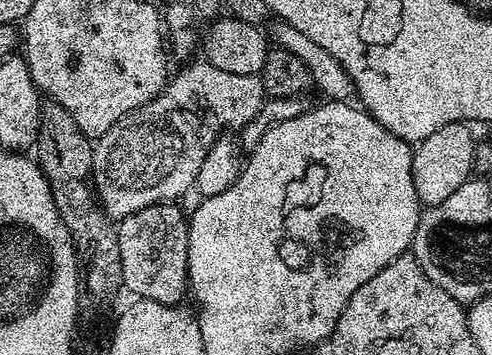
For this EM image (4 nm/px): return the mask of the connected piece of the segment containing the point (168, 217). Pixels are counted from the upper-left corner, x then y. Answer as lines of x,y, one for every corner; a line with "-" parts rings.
162,202
160,204
154,204
152,207
141,208
140,211
133,212
132,215
126,216
119,220
117,224
117,242
119,244
120,257
121,257
121,279
122,286
126,291
130,291
132,293
131,296
153,300
154,302
158,302
164,305
177,306
181,304
182,297
187,296
188,288
189,288
189,273
187,271
187,261
188,261
188,235
189,235
189,222
185,212
182,213
178,209
178,205
171,202

